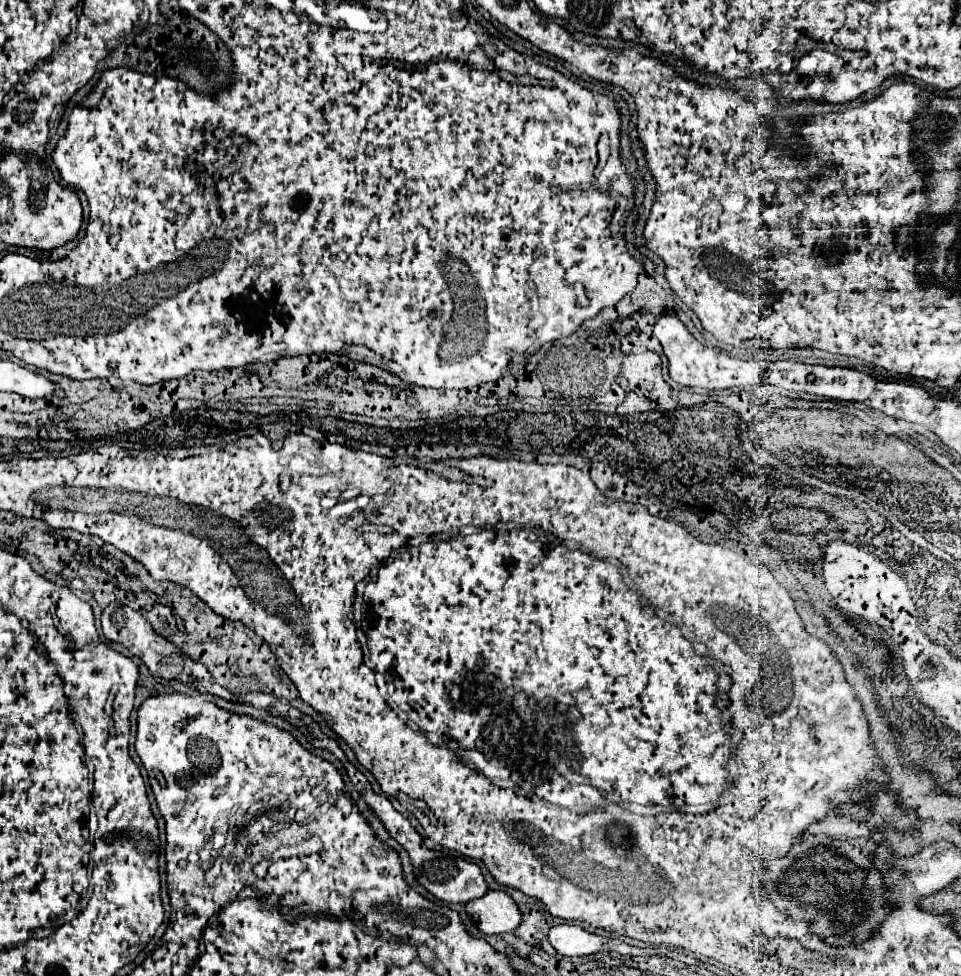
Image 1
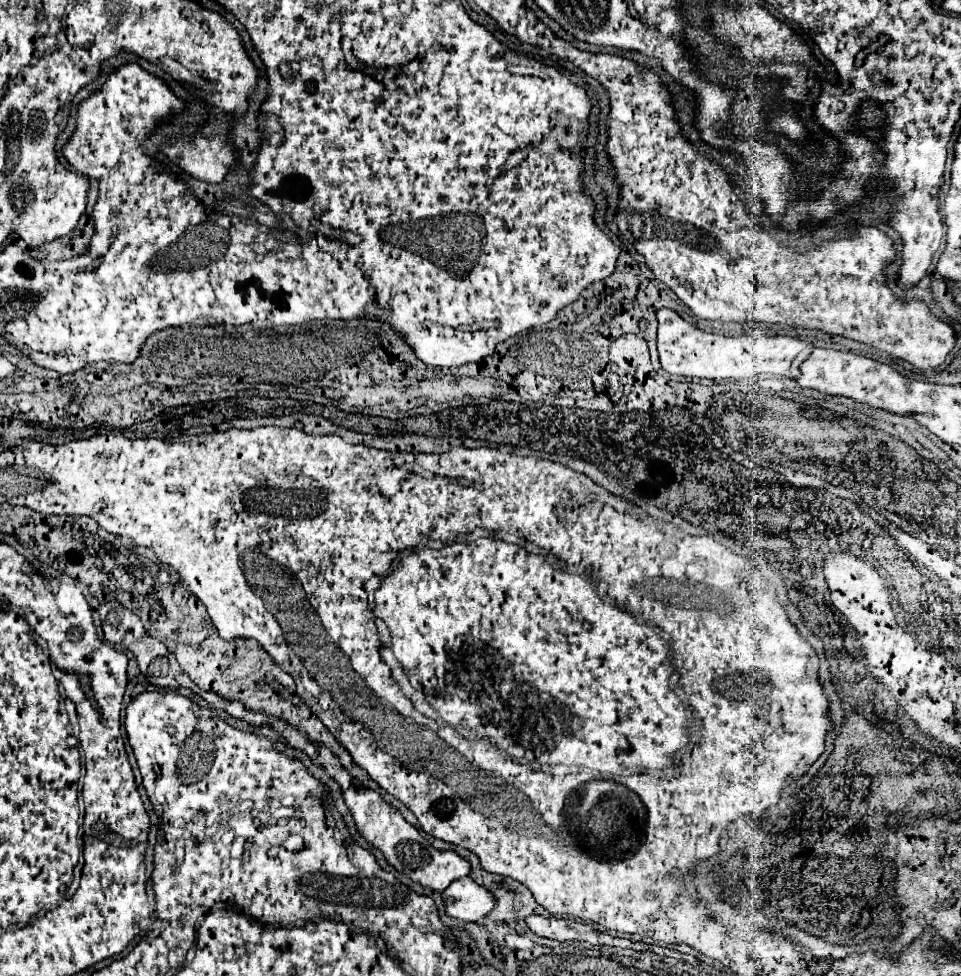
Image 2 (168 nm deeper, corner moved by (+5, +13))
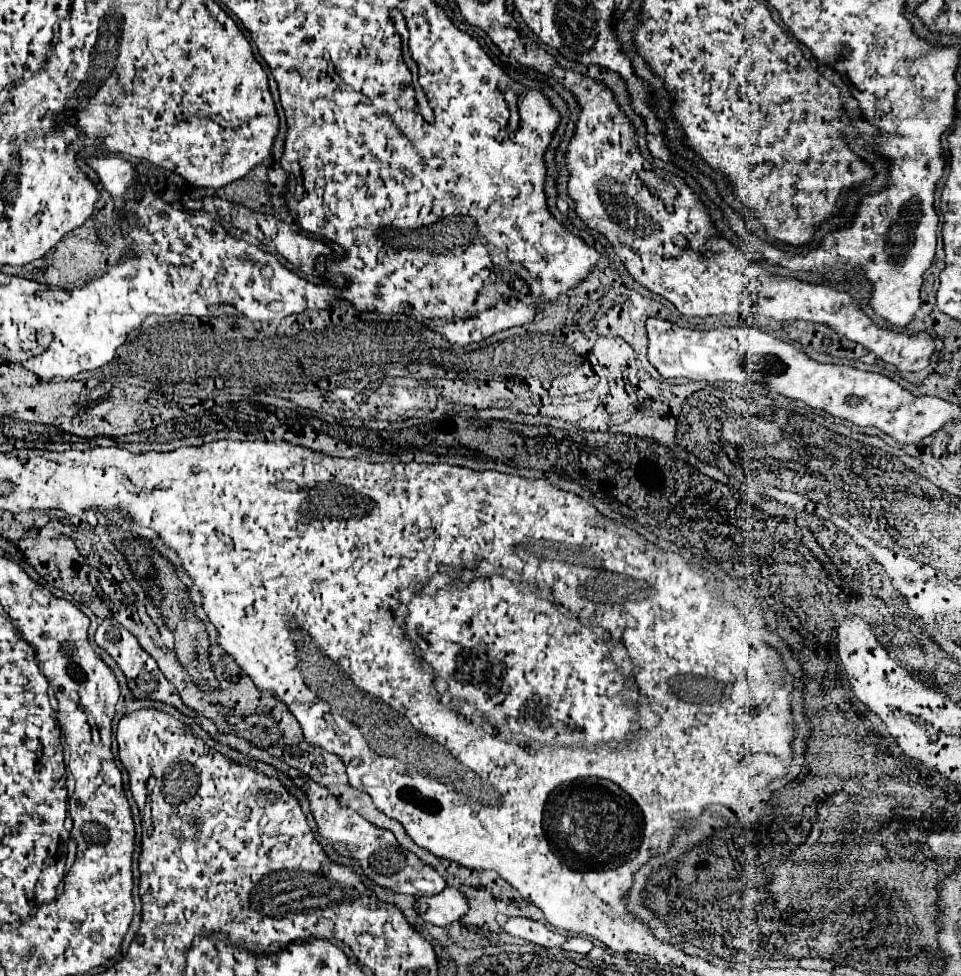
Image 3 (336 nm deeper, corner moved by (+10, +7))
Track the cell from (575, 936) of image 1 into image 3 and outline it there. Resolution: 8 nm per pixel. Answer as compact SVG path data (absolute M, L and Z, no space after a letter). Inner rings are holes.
M509 918L503 924L503 930L507 930L511 936L529 940L529 942L545 946L545 948L561 946L567 938L567 936L563 936L563 934L547 928L545 924L541 924L537 920L531 920L531 918Z

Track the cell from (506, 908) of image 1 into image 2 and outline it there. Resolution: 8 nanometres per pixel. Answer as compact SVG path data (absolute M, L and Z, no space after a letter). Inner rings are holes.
M470 876L452 882L442 892L442 898L446 916L464 922L478 922L494 908L492 894L486 888L480 888Z

